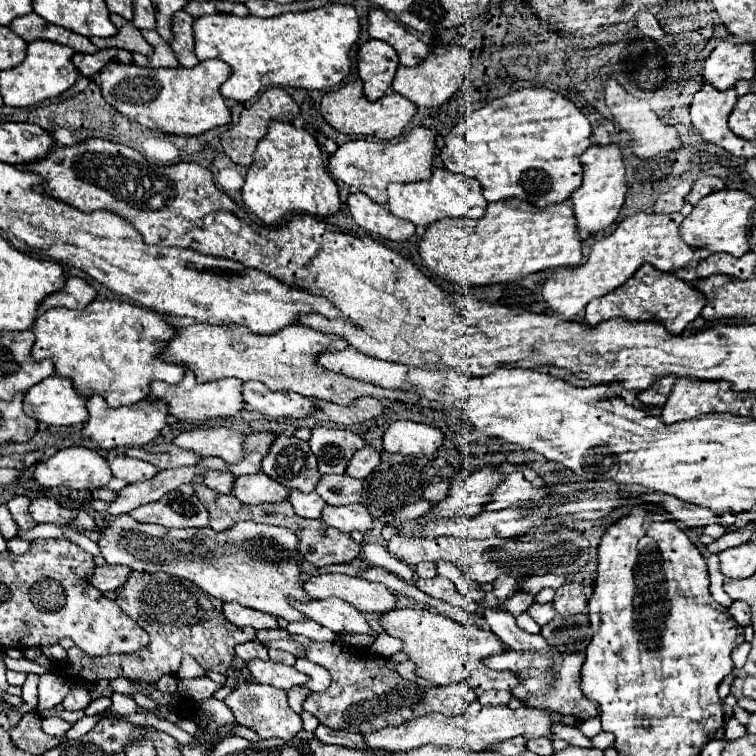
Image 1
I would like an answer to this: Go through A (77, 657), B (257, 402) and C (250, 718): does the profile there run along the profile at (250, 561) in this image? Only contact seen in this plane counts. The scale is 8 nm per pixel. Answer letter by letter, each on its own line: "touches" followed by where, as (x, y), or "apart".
A: touches (181, 578)
B: apart
C: apart

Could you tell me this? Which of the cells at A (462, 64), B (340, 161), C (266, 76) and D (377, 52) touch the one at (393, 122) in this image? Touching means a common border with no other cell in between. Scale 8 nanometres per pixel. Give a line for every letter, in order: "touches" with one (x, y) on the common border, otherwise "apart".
A: touches (406, 98)
B: touches (393, 139)
C: touches (333, 88)
D: touches (367, 97)

